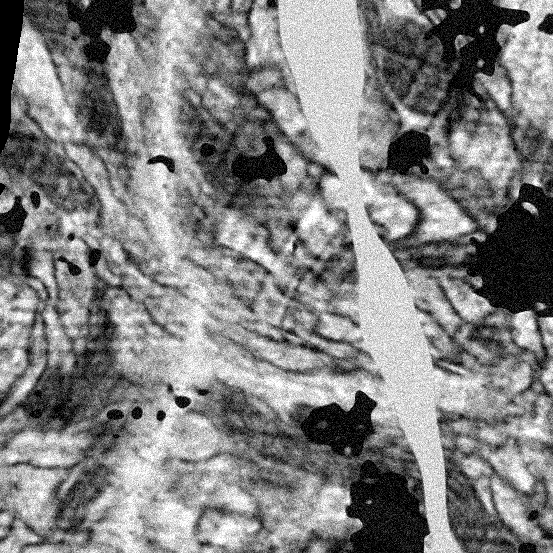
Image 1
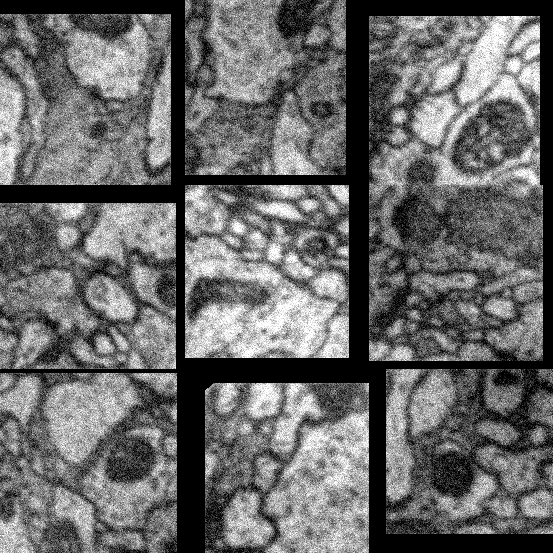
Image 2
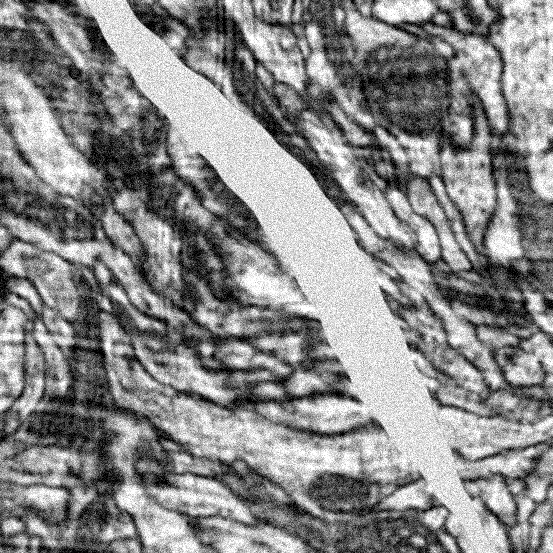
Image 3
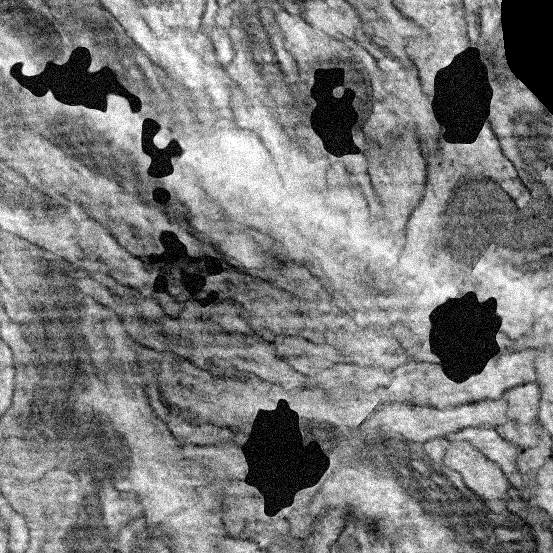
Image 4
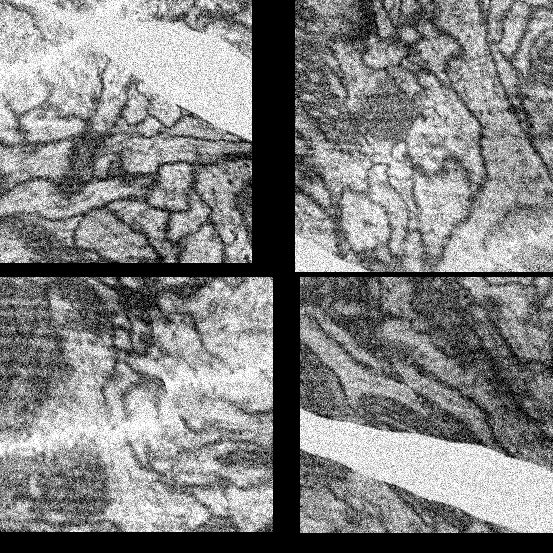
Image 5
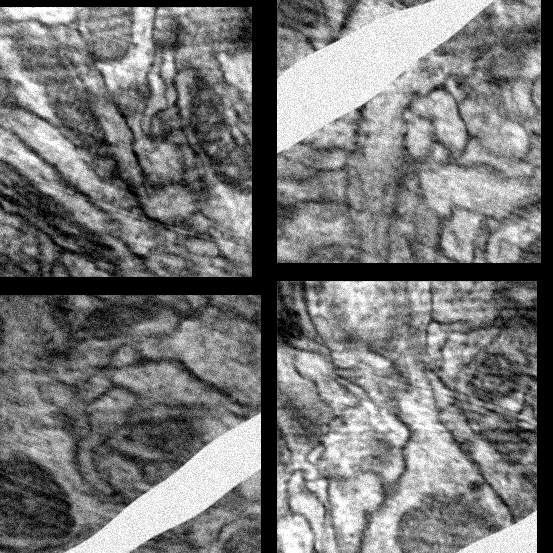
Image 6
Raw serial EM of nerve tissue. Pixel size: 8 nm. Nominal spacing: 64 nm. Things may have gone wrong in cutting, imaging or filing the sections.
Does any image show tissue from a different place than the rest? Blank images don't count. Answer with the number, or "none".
2

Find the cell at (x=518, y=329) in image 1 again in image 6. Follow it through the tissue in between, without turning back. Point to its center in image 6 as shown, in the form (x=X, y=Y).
(x=444, y=112)

